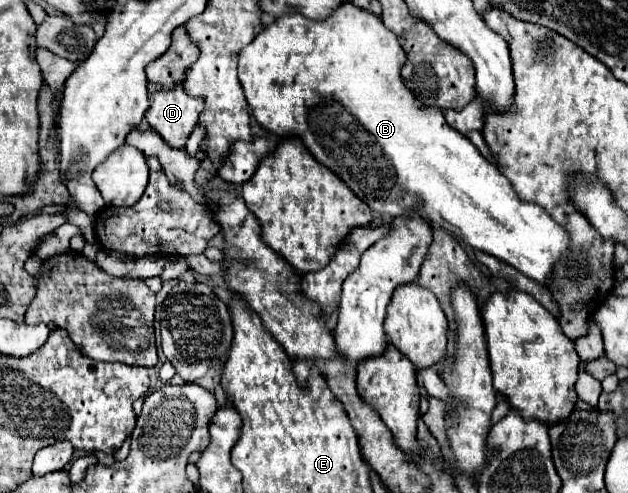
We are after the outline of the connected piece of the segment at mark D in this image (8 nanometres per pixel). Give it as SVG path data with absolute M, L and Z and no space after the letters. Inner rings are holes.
M181 83L173 89L161 89L151 93L151 105L147 109L147 121L171 147L183 149L191 135L199 115L203 111L201 97L189 97Z

